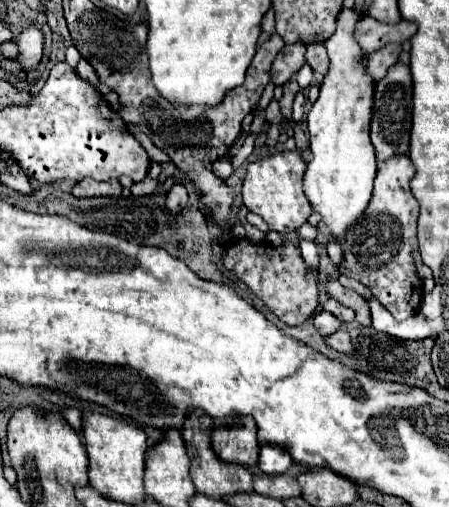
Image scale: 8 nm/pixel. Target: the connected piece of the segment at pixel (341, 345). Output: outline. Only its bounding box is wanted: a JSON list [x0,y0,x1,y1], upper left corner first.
[323,327,353,353]

